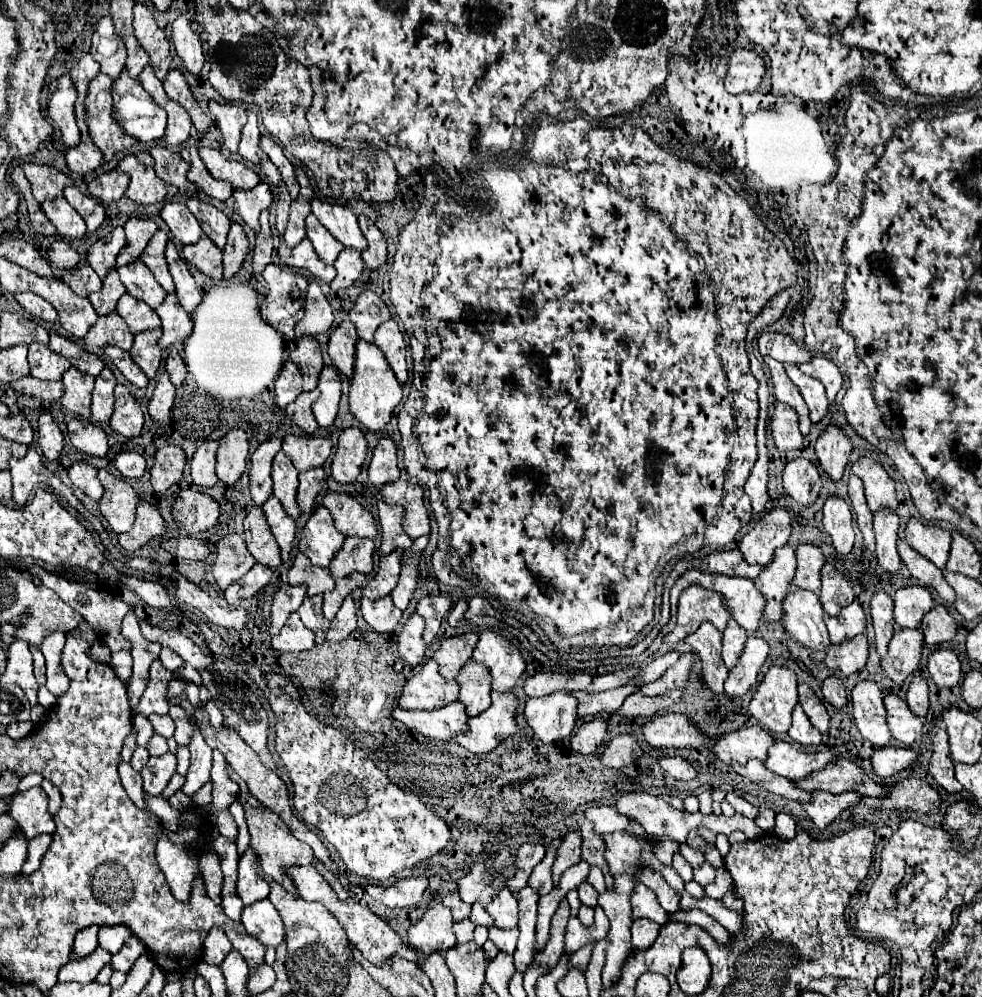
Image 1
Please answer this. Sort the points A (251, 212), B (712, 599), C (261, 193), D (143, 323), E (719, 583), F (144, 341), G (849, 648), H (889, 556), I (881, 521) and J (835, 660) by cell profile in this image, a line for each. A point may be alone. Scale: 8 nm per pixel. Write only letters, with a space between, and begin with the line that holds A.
A C
B
D
E
F
G J
H I

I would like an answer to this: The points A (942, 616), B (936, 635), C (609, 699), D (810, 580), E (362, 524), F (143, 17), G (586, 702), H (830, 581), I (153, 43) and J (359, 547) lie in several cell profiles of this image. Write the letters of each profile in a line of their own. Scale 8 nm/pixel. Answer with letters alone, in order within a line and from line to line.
A B
C G
D
E
F I
H
J

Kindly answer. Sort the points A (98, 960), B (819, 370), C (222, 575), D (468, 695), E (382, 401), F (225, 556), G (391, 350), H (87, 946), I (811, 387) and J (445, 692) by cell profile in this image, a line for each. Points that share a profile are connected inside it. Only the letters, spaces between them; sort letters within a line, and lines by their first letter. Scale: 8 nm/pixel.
A
B
C F
D
E
G
H
I
J

